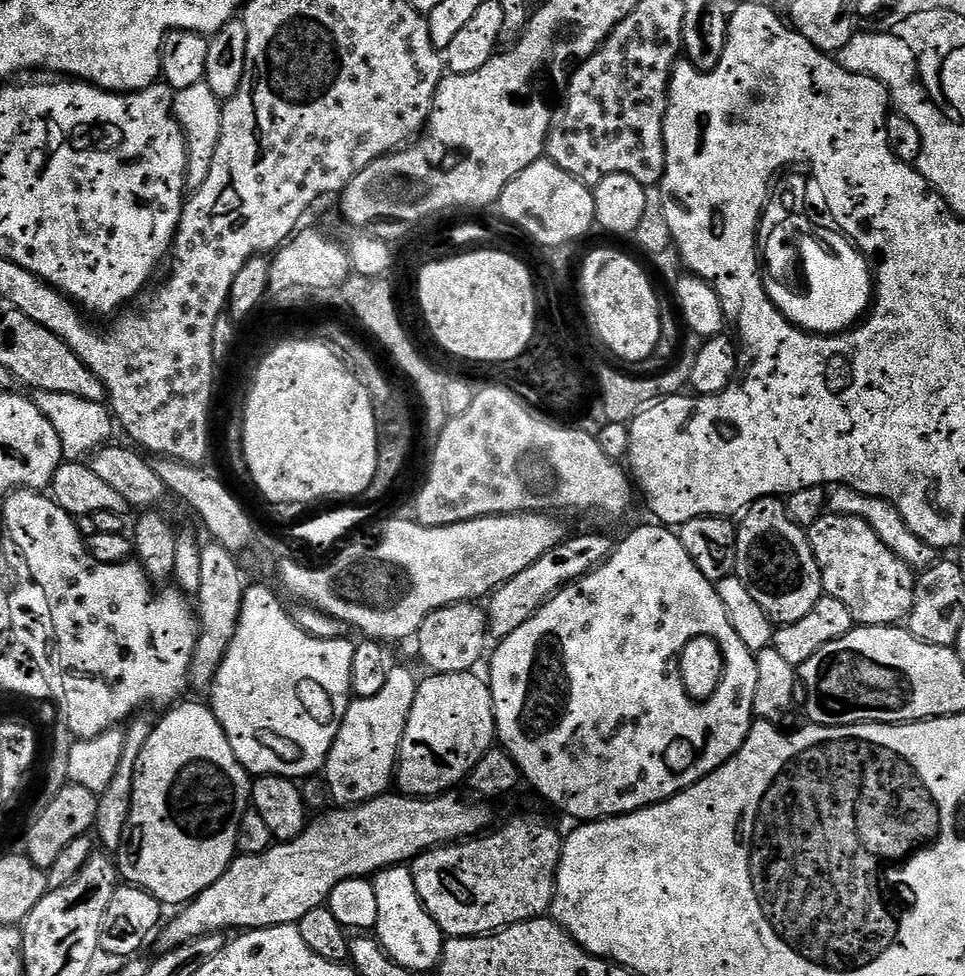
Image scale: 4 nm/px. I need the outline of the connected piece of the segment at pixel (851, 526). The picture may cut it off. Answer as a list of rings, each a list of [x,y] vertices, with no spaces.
[[[825,514],[806,531],[820,567],[825,593],[838,598],[838,602],[850,610],[857,625],[896,626],[907,621],[914,606],[917,573],[874,534],[865,520]]]

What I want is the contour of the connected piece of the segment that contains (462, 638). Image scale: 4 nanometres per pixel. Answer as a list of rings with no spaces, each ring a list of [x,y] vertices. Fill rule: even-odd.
[[[476,602],[442,606],[442,610],[434,610],[434,614],[422,622],[420,631],[414,637],[414,644],[420,647],[420,660],[428,667],[429,673],[472,672],[483,656],[485,659],[490,644],[487,611]]]

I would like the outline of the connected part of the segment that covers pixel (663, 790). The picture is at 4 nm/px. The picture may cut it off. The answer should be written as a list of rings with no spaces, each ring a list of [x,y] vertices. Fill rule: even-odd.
[[[659,523],[644,524],[641,528],[636,528],[624,541],[617,543],[613,547],[607,560],[596,568],[593,572],[582,577],[580,580],[573,580],[567,584],[565,588],[560,589],[555,596],[552,596],[548,602],[540,607],[538,614],[534,614],[534,618],[530,618],[530,622],[522,622],[522,626],[518,626],[518,630],[514,630],[514,634],[510,634],[505,640],[499,641],[491,649],[490,660],[492,656],[492,665],[488,668],[488,676],[486,683],[492,689],[492,705],[494,706],[494,714],[496,715],[496,734],[499,743],[514,758],[516,765],[520,767],[521,777],[525,781],[532,783],[532,788],[544,800],[549,800],[554,807],[560,812],[565,812],[568,816],[573,816],[576,822],[591,822],[593,820],[607,820],[613,816],[624,816],[628,812],[636,812],[639,808],[649,808],[652,804],[657,804],[663,800],[669,800],[671,796],[676,796],[682,790],[686,790],[690,786],[694,786],[702,778],[709,776],[714,770],[726,763],[744,745],[744,740],[748,736],[748,731],[752,729],[754,717],[752,715],[752,707],[754,706],[754,686],[758,686],[758,670],[756,669],[756,658],[754,653],[746,646],[742,646],[742,638],[738,638],[738,634],[734,634],[734,626],[730,626],[730,618],[726,618],[726,606],[722,606],[722,598],[718,598],[718,590],[715,583],[708,580],[702,574],[702,570],[698,570],[698,566],[694,566],[694,562],[690,558],[690,554],[686,554],[686,546],[682,546],[679,535],[671,527],[661,526]],[[688,636],[698,638],[699,636],[708,636],[713,642],[724,644],[724,656],[728,656],[728,680],[724,680],[724,688],[720,688],[720,696],[716,696],[716,700],[712,700],[712,704],[688,704],[688,700],[684,700],[684,688],[680,688],[680,679],[676,677],[676,664],[674,657],[676,652],[680,652],[680,647],[688,640]],[[595,736],[604,736],[600,741],[592,740]]]

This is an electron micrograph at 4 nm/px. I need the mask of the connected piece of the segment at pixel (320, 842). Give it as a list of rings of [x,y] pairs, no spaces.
[[[385,794],[373,800],[367,800],[365,804],[340,806],[335,809],[337,812],[325,811],[323,813],[325,816],[322,817],[321,820],[313,819],[311,823],[305,827],[304,832],[298,834],[298,838],[273,843],[264,853],[258,853],[256,855],[237,855],[235,859],[233,859],[232,865],[222,874],[222,878],[218,878],[218,882],[214,882],[206,890],[202,890],[202,894],[198,894],[193,900],[189,900],[187,904],[183,905],[183,907],[177,911],[180,913],[178,913],[169,924],[167,921],[167,923],[159,929],[158,937],[160,936],[161,944],[159,947],[164,950],[177,948],[178,945],[184,944],[187,940],[193,940],[199,936],[227,933],[227,928],[251,930],[254,928],[273,928],[274,926],[282,926],[283,924],[299,925],[303,916],[310,914],[310,910],[323,908],[327,905],[328,896],[334,890],[334,886],[338,886],[338,882],[351,880],[353,878],[368,878],[379,872],[381,868],[394,868],[407,865],[409,862],[415,860],[421,852],[428,852],[432,848],[439,848],[446,844],[455,844],[462,840],[470,840],[474,836],[479,836],[489,831],[494,824],[494,821],[492,821],[492,808],[488,805],[491,803],[488,802],[476,802],[480,804],[471,804],[468,800],[459,800],[458,797],[452,796],[456,794],[441,794],[438,796],[429,796],[427,798],[413,798],[403,794],[395,794],[396,796],[392,795],[393,794]]]

